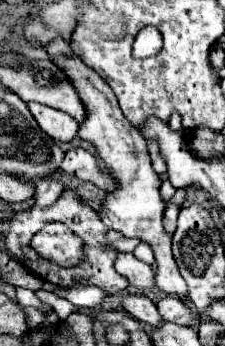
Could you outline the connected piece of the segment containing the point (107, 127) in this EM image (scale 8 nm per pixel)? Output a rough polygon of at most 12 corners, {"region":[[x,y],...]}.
{"region":[[63,38],[49,58],[87,106],[79,136],[119,182],[99,216],[155,254],[155,284],[187,298],[163,230],[161,178],[113,90]]}

